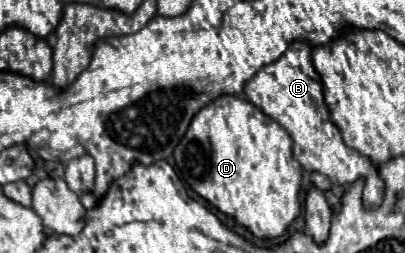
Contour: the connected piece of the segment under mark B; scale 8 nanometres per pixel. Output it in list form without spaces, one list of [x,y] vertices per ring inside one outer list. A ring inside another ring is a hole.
[[[294,41],[287,52],[277,62],[263,66],[249,82],[245,82],[243,96],[261,108],[269,118],[277,120],[293,138],[293,156],[309,172],[321,172],[331,178],[333,184],[351,184],[357,176],[365,176],[363,200],[367,208],[381,204],[383,184],[377,176],[373,162],[359,152],[345,146],[339,128],[329,120],[327,106],[323,102],[323,86],[311,62],[311,46],[305,42]]]

